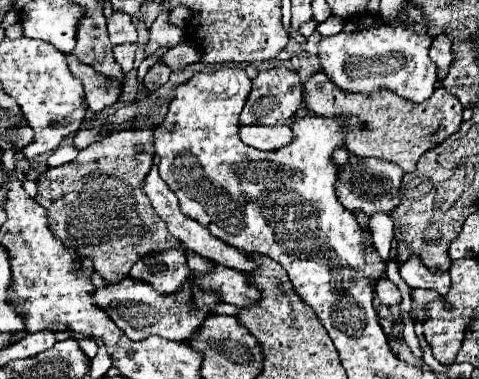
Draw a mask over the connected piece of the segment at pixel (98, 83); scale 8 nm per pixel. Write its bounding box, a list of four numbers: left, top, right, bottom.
[66,54,122,112]

